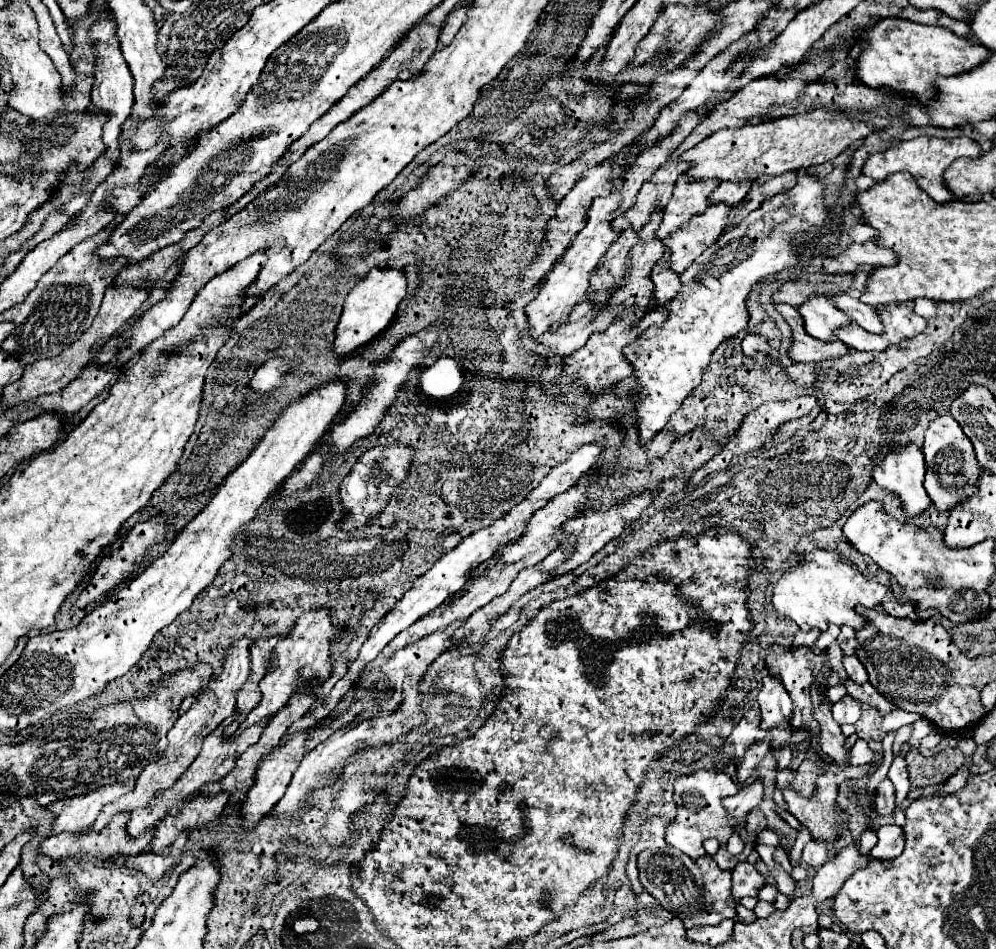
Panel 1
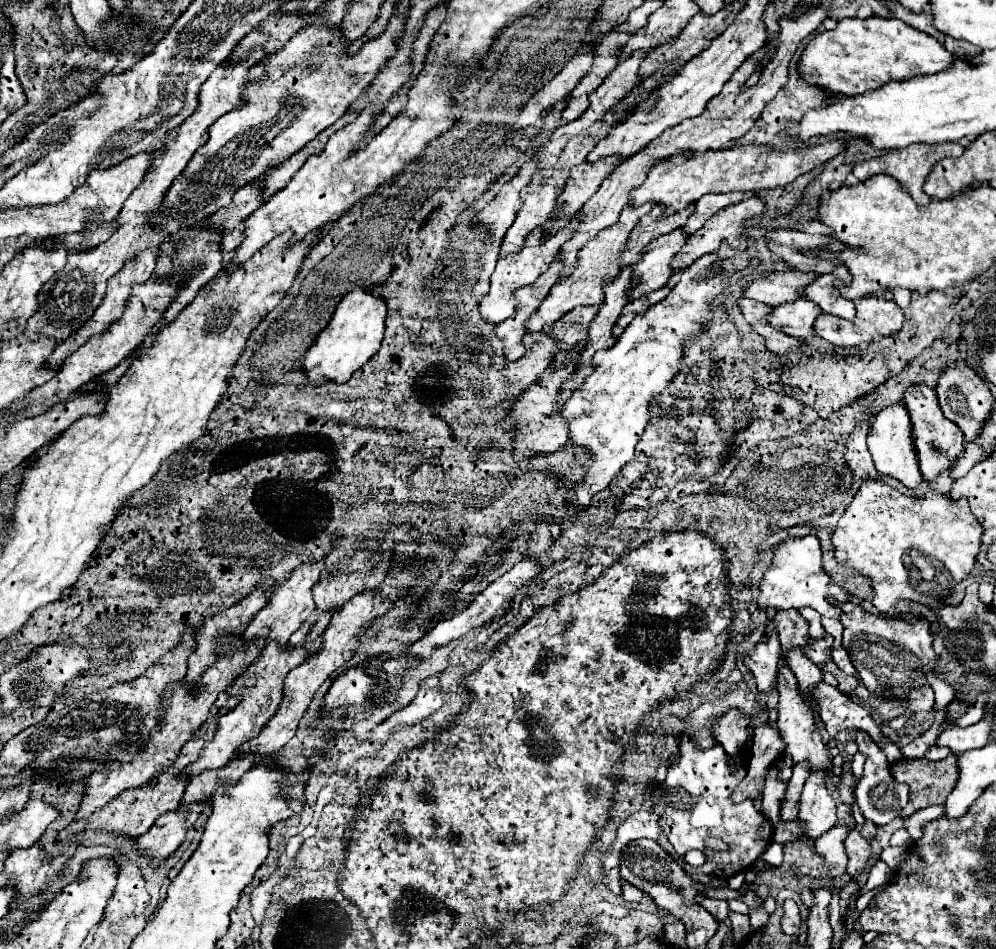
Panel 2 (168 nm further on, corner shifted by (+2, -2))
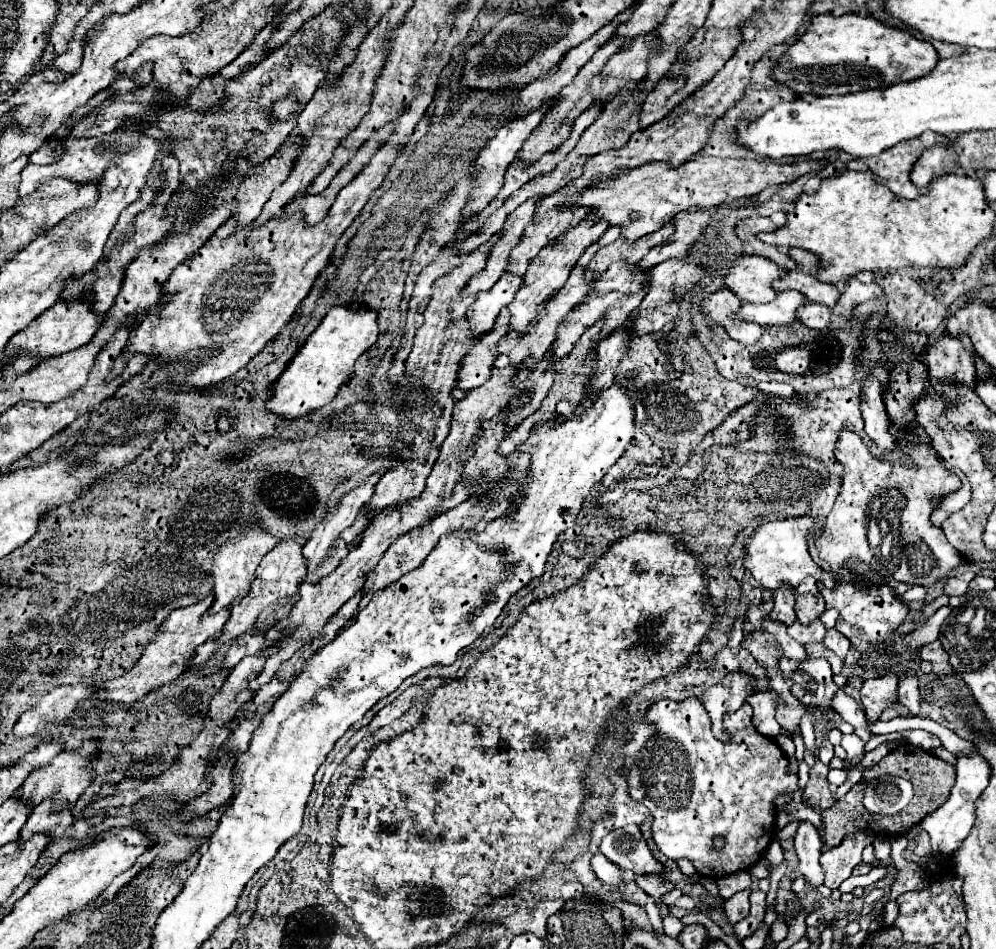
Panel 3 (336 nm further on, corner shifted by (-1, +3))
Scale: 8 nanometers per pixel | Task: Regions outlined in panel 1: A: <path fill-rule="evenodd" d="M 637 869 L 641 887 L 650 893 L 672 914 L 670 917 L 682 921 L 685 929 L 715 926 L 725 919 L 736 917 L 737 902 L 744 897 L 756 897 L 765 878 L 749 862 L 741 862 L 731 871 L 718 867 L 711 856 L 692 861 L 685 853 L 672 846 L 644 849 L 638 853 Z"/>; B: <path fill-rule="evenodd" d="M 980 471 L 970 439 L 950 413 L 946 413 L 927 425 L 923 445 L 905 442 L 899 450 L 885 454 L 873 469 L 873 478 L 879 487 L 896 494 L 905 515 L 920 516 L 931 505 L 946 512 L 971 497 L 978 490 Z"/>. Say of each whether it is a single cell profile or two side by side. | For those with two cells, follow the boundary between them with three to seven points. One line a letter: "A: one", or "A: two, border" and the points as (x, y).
A: two, border (731, 872), (730, 892), (737, 901)
B: two, border (921, 446), (925, 464), (922, 484), (932, 504)

